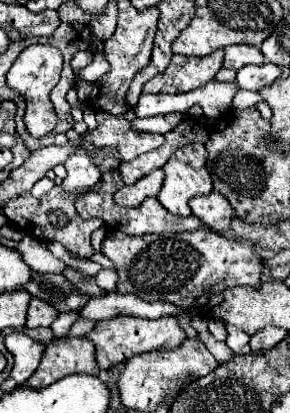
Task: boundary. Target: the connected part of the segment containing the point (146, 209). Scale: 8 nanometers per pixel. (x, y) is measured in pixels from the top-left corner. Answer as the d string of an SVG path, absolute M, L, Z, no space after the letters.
M111 172L111 174L103 174L101 176L101 190L99 192L89 192L79 196L77 200L77 212L83 218L101 218L109 228L113 230L121 230L127 236L143 236L143 234L161 234L161 232L185 232L185 230L199 230L205 228L203 222L197 216L175 216L171 214L167 208L161 206L161 202L157 198L147 198L139 208L119 208L113 202L113 194L123 188L121 176L119 172Z

